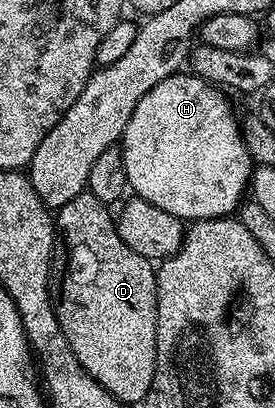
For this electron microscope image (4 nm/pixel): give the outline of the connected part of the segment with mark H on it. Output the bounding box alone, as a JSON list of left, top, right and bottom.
[121,72,253,222]

